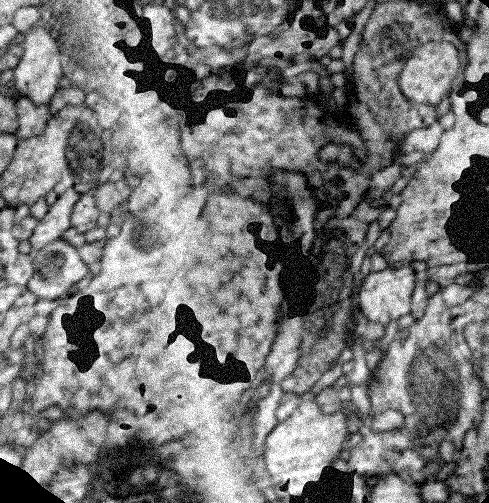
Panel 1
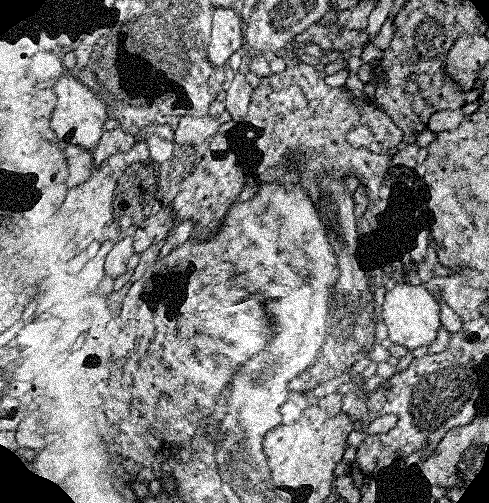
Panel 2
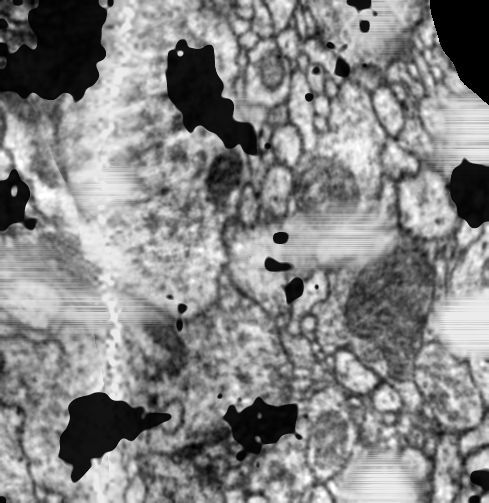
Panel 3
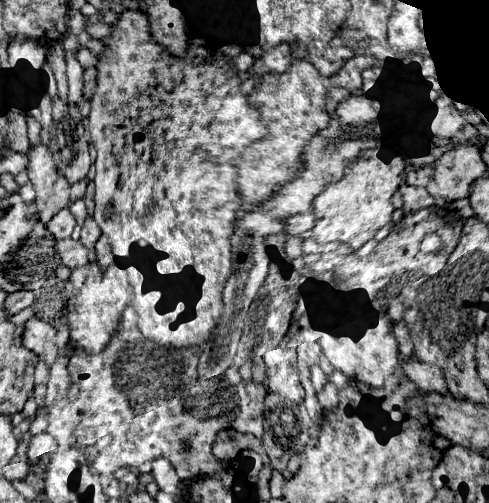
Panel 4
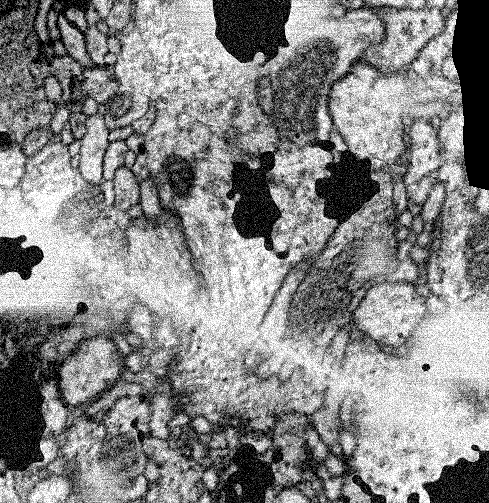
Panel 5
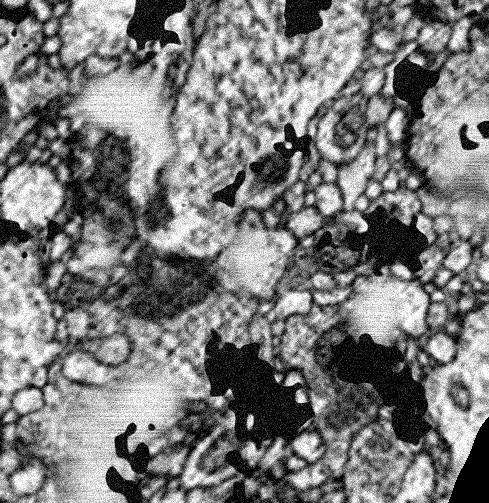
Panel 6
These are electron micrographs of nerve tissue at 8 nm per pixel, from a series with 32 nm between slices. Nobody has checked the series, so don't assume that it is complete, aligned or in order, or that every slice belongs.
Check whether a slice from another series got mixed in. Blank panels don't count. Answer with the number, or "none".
none

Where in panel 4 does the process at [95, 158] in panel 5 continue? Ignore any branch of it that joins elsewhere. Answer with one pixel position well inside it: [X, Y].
[53, 194]

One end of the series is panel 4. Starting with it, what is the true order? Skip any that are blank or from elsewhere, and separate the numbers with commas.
4, 6, 2, 3, 1, 5

